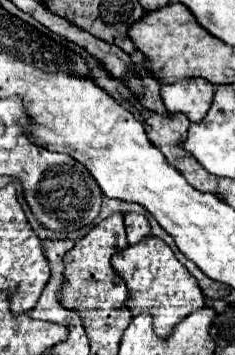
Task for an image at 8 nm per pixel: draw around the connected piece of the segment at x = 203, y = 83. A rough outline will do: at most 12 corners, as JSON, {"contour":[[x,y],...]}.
{"contour":[[201,78],[161,86],[169,112],[201,122],[213,84]]}

